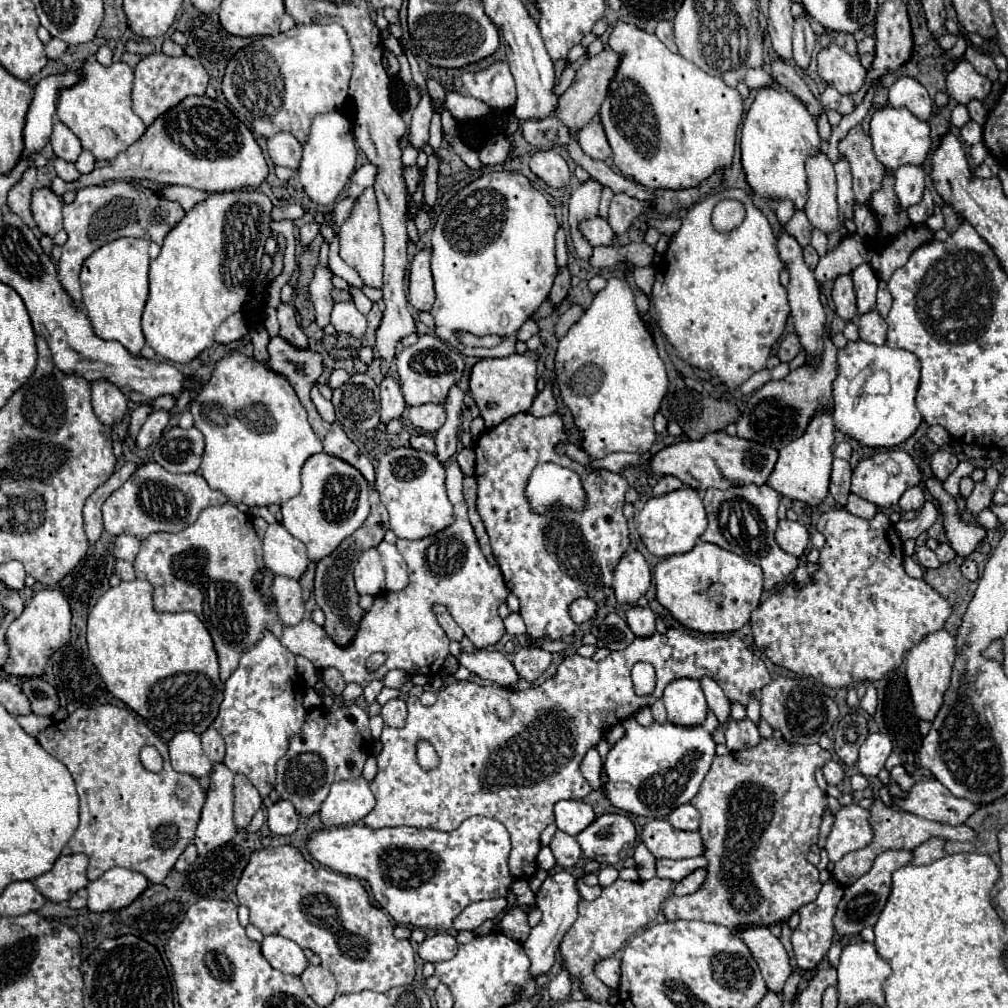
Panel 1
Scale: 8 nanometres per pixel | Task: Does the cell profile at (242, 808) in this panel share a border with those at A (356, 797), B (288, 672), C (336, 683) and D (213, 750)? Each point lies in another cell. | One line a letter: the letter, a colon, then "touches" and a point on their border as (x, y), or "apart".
A: apart
B: touches (253, 785)
C: apart
D: apart

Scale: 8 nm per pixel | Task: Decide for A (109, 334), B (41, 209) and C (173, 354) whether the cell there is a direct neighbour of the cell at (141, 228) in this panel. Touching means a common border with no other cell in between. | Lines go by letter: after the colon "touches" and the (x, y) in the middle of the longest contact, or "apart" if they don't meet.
A: touches (94, 251)
B: touches (62, 214)
C: touches (172, 228)

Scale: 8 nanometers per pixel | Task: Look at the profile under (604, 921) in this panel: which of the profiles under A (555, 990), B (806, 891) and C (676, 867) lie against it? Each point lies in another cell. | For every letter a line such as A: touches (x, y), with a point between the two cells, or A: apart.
A: touches (567, 970)
B: touches (664, 903)
C: touches (665, 878)

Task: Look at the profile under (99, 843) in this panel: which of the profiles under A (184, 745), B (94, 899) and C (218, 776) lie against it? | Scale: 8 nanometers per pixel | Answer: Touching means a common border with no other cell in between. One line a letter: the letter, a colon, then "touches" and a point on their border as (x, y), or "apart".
A: touches (177, 770)
B: touches (124, 868)
C: touches (200, 814)

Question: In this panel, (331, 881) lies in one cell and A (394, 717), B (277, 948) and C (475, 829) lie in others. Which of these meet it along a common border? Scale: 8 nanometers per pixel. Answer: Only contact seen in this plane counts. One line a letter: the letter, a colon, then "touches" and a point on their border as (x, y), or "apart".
A: apart
B: touches (286, 938)
C: touches (370, 896)

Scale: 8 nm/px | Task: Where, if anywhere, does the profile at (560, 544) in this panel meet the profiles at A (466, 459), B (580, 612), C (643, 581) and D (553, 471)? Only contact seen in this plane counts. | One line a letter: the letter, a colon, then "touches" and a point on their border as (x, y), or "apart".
A: touches (474, 459)
B: touches (572, 602)
C: touches (614, 569)
D: touches (555, 503)

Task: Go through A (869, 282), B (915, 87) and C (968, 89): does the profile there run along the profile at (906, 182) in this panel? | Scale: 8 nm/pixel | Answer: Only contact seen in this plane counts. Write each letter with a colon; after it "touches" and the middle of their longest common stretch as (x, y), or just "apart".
A: apart
B: apart
C: apart

